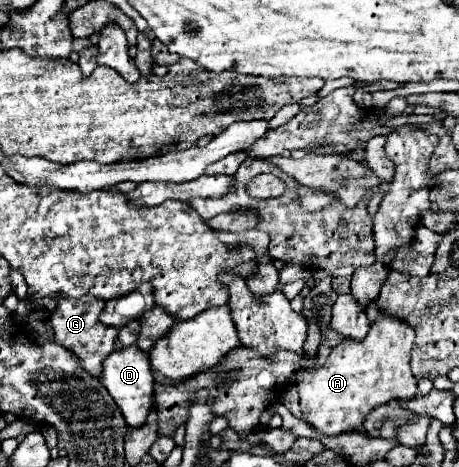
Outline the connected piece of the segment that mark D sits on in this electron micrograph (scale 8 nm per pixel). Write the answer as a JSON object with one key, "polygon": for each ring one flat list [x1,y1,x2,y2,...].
{"polygon":[[138,346,120,348,110,352,102,362,102,376,100,376,104,388,110,392,118,408,122,410,122,416,128,426,138,428,144,424,150,408,152,408,152,394,154,394,154,378,150,374,148,354,142,352]]}

